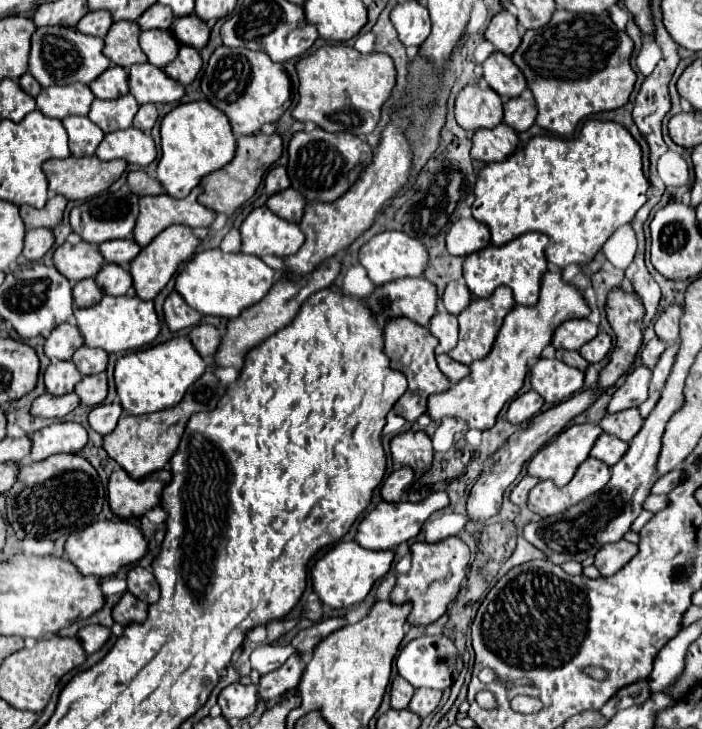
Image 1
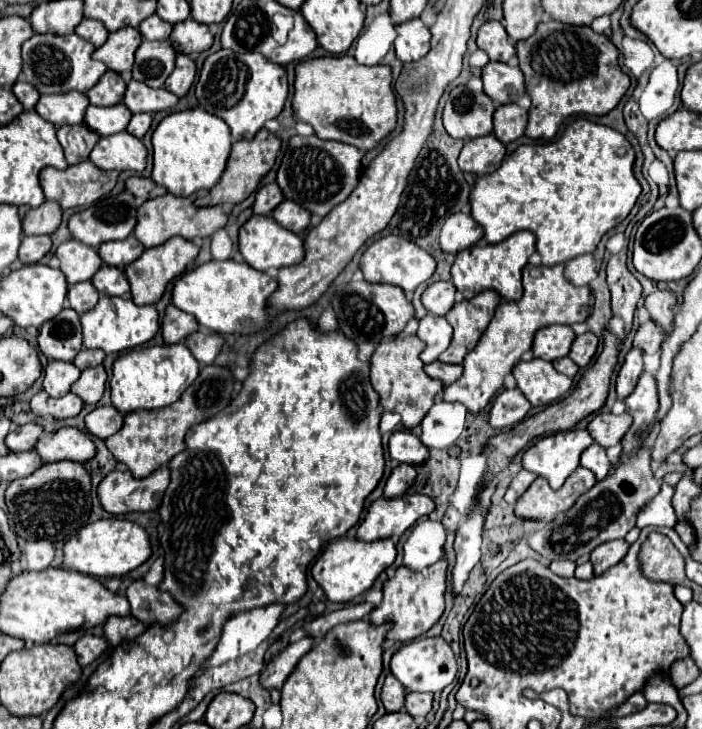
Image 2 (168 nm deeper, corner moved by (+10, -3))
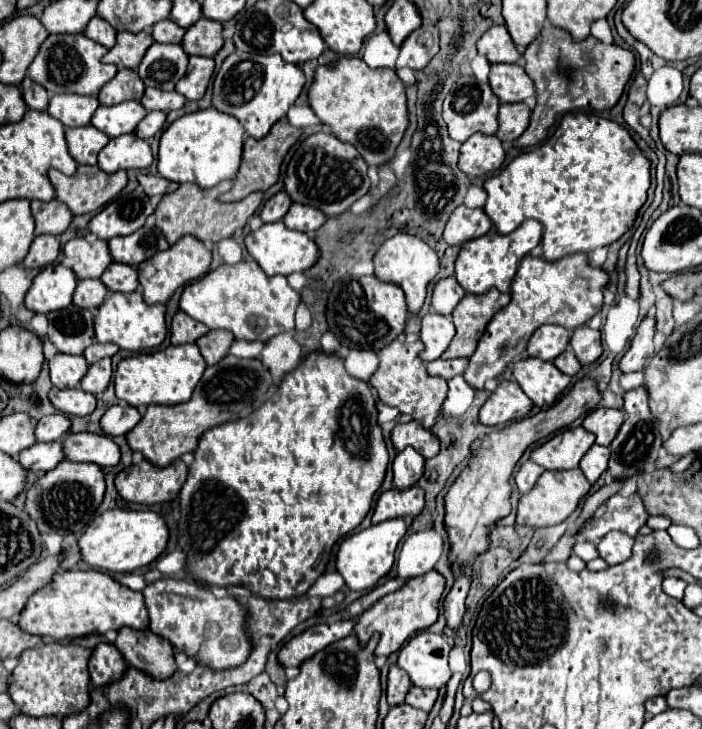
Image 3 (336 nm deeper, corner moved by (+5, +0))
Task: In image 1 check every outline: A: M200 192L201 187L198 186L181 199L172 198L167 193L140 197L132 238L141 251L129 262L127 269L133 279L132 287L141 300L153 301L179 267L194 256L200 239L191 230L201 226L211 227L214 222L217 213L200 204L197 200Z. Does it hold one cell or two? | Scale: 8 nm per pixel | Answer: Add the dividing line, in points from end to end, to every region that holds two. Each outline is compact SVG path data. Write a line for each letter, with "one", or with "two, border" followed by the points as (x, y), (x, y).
A: two, border (191, 229), (187, 225), (182, 224), (169, 225), (141, 247)

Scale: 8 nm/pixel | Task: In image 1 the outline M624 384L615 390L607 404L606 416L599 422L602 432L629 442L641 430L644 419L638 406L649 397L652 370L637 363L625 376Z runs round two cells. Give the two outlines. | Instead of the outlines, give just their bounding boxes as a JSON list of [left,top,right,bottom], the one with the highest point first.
[[605,363,652,414],[599,407,644,442]]

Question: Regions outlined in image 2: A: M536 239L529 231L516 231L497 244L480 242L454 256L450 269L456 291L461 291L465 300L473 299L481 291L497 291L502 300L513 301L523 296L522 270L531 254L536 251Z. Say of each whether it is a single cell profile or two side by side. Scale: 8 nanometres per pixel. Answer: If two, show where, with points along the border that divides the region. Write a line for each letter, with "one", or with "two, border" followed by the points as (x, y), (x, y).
A: one

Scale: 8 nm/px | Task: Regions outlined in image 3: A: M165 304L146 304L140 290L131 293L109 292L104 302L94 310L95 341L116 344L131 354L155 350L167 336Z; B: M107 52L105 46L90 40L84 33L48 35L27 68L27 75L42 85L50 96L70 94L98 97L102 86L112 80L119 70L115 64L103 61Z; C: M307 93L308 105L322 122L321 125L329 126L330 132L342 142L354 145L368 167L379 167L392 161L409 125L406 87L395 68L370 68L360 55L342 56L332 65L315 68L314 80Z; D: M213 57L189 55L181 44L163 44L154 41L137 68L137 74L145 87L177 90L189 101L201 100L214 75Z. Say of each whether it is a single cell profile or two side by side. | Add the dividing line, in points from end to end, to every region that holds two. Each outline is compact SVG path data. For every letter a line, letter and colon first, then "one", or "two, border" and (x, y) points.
A: one
B: one
C: one
D: two, border (189, 55), (186, 71), (175, 83), (175, 88)

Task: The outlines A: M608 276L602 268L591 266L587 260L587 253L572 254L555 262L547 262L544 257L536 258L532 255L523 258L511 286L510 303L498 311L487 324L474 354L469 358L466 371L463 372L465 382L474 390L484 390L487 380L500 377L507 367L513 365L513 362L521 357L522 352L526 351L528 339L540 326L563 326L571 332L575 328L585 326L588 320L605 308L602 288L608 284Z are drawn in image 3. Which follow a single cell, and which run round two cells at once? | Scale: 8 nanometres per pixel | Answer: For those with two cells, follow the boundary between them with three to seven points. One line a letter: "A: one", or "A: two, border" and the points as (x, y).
A: one

